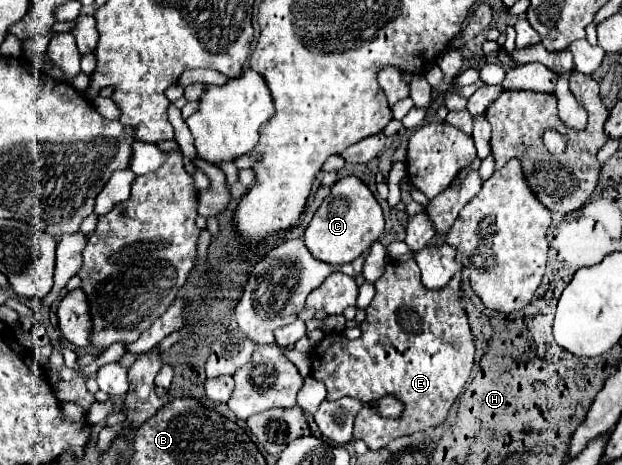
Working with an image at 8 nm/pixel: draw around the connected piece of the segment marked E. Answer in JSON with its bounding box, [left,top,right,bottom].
[311,257,475,449]

